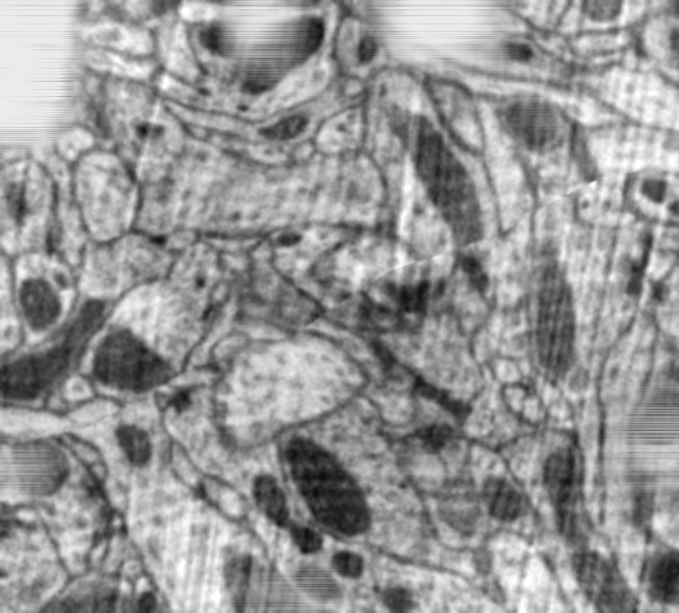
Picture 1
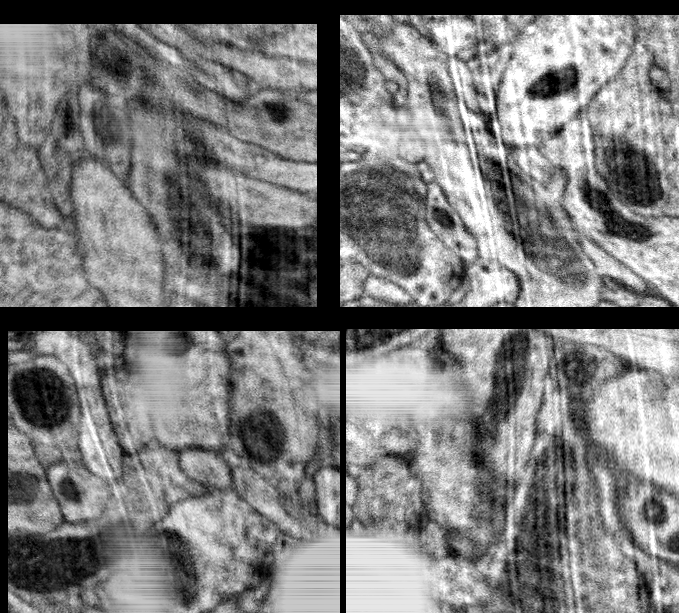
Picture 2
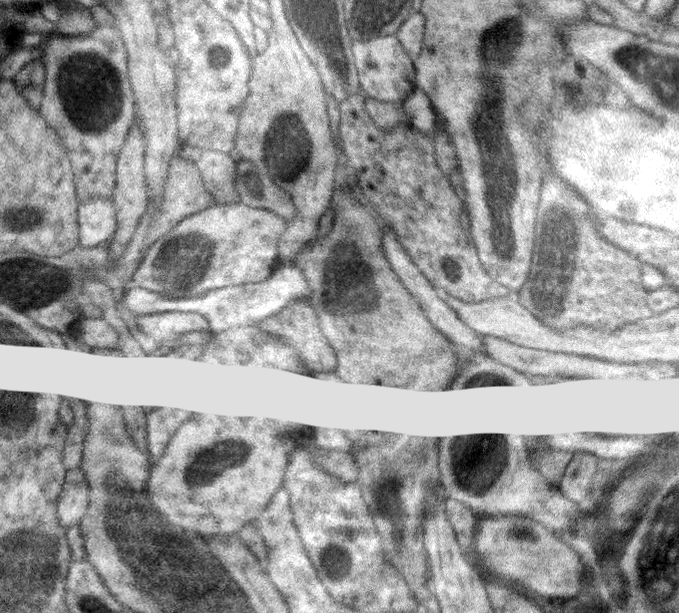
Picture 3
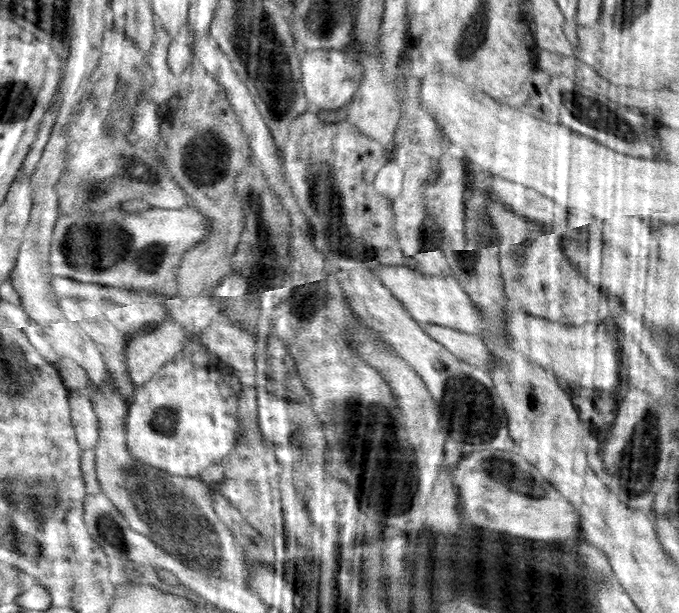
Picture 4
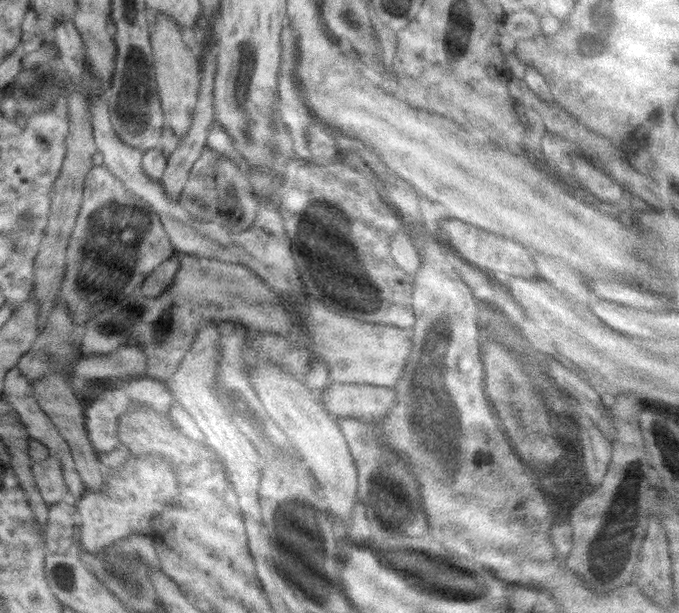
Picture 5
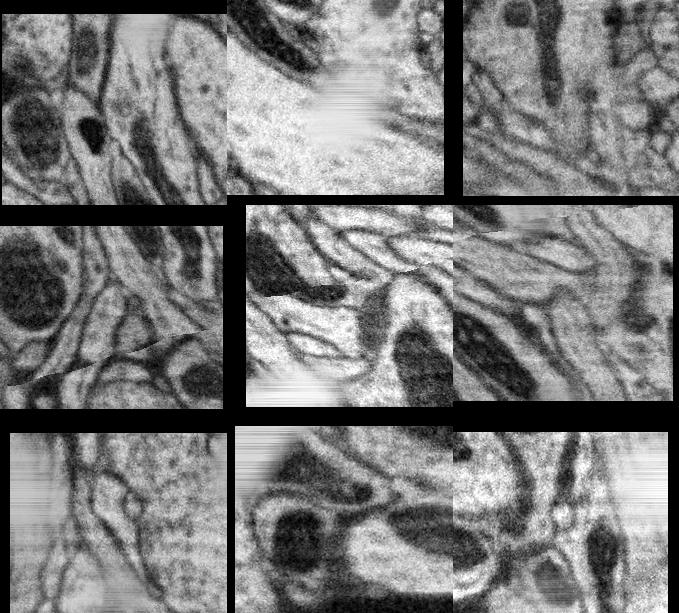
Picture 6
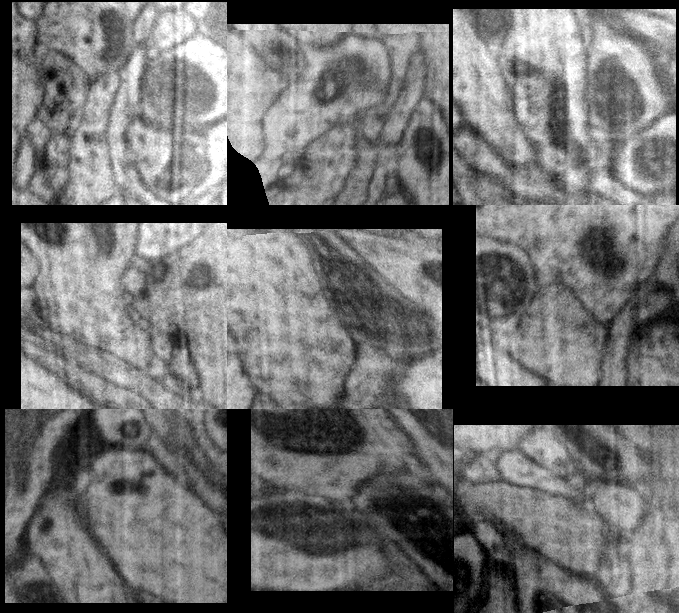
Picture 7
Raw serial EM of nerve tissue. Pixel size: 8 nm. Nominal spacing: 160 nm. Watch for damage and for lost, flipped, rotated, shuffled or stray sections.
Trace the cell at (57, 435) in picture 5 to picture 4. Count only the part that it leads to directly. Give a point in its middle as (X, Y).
(54, 331)

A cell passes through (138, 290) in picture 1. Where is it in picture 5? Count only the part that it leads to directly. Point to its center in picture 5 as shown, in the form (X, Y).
(167, 328)

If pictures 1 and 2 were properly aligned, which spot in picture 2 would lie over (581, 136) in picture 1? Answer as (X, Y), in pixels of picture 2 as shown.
(632, 391)

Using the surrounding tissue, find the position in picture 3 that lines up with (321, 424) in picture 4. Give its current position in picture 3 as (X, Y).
(350, 485)

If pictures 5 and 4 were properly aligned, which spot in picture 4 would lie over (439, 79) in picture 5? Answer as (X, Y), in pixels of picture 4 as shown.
(465, 34)

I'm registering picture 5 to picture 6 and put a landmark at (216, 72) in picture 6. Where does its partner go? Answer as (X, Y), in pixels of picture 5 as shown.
(320, 57)

